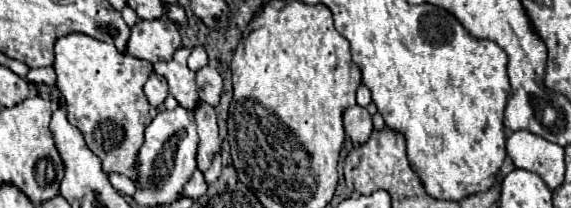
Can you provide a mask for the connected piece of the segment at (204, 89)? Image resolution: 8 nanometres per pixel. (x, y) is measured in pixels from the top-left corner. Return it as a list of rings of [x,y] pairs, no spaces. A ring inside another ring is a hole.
[[[204,66],[202,70],[196,72],[196,82],[198,82],[200,100],[210,106],[216,106],[220,102],[220,92],[222,92],[222,78],[218,70]]]

